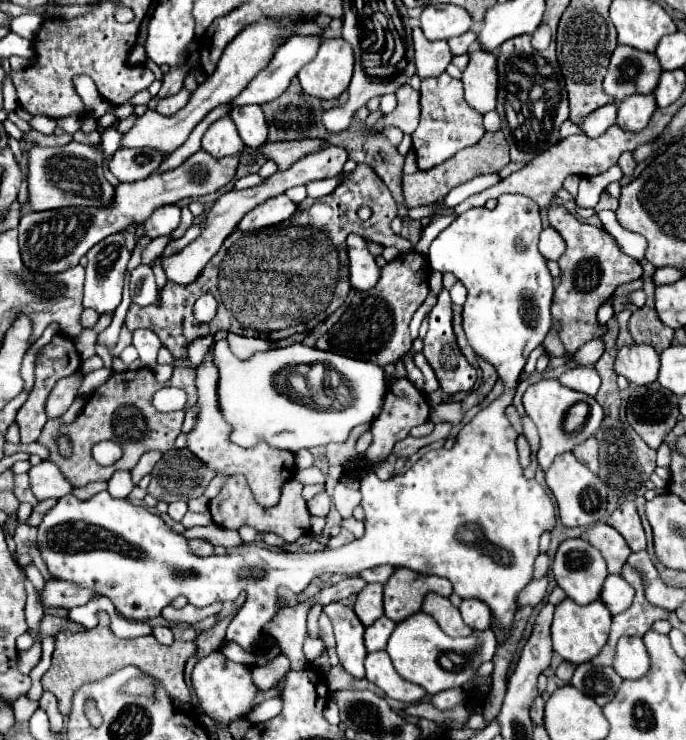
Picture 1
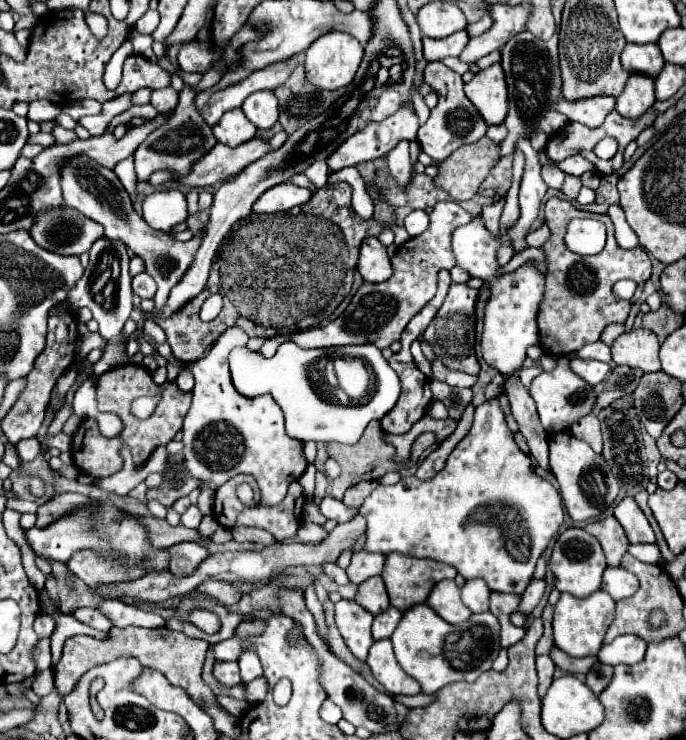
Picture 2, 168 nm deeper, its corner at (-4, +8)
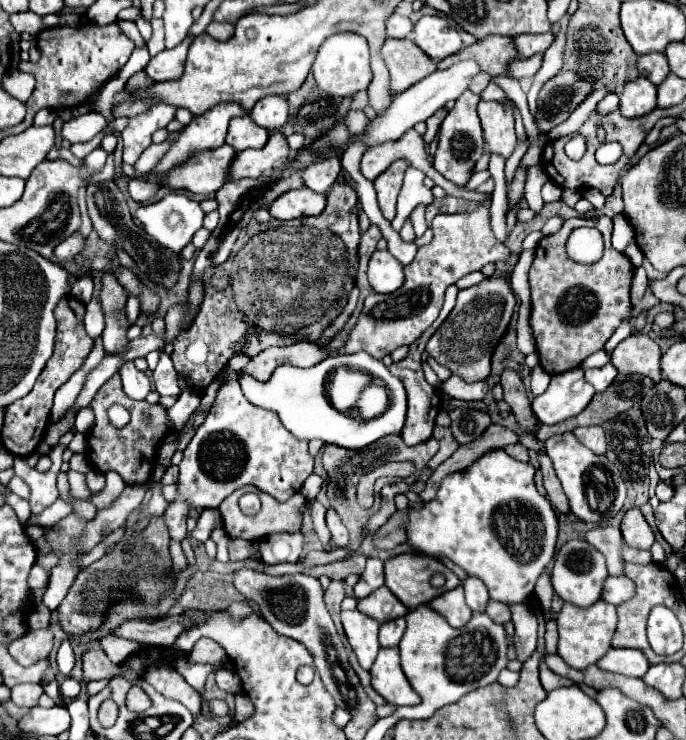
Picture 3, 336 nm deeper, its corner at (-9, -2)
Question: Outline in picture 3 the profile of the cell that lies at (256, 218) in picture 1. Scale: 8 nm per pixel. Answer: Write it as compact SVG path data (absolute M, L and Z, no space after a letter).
M300 188L300 190L290 190L276 198L276 202L270 204L268 212L272 218L278 220L294 220L302 216L314 216L320 214L326 206L326 196L316 194L310 188Z

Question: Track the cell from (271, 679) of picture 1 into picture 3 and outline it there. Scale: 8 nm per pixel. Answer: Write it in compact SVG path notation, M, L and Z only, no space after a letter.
M240 692L240 694L236 694L234 718L236 718L238 722L242 722L242 720L244 720L244 718L248 718L248 716L252 716L252 700L250 700L244 692Z

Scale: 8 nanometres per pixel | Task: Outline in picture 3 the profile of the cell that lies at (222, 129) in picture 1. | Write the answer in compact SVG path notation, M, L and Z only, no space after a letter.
M250 116L242 118L232 118L230 128L226 134L226 144L232 146L234 150L246 150L246 148L262 148L268 142L270 132L256 126Z

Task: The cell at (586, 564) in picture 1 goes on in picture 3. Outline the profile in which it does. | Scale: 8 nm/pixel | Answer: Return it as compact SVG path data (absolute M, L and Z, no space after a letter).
M570 540L558 550L556 562L552 568L552 586L554 586L554 592L564 602L570 602L580 608L592 606L594 602L602 598L606 578L608 578L608 570L606 570L604 556L594 546L590 546L586 540Z

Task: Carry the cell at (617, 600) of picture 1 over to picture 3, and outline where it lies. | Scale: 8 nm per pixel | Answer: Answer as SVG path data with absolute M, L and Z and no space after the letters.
M608 576L606 584L604 584L604 592L602 592L602 600L618 606L620 602L626 602L628 598L632 598L632 594L636 594L636 586L630 578L626 576Z

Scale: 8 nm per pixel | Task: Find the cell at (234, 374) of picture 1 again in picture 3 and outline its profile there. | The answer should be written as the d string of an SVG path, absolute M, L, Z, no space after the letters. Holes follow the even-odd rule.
M368 352L346 354L346 356L328 356L326 360L314 364L312 368L278 366L272 372L272 378L268 382L260 382L260 380L252 378L250 374L242 372L238 382L240 382L242 392L248 398L248 402L252 402L254 406L278 412L284 428L288 428L296 438L306 440L306 442L322 440L324 444L334 444L334 446L348 448L348 450L360 450L360 448L376 442L378 438L382 438L386 434L400 434L400 430L404 426L404 416L406 416L404 384L402 384L402 380L398 380L396 376L390 374L390 370L382 364L382 360L372 358ZM340 366L346 366L352 370L362 370L362 372L370 374L376 382L382 382L388 390L388 396L390 396L388 410L384 414L380 414L378 418L372 418L372 420L350 418L348 414L338 412L328 400L326 380L328 380L330 372L334 372Z

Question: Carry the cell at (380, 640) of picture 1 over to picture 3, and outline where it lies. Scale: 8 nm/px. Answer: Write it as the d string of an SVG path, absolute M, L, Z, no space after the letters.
M404 618L384 622L380 626L380 646L398 646L404 630L406 630L406 620Z

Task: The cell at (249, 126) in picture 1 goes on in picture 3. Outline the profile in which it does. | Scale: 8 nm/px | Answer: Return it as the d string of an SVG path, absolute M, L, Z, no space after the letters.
M266 96L256 102L256 106L250 110L250 118L266 128L268 132L280 130L288 120L288 104L284 96Z

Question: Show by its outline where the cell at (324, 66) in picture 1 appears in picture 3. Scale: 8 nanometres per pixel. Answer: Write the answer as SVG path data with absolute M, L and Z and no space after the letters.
M342 32L342 34L326 38L314 60L312 74L320 90L332 96L352 96L358 90L366 90L366 86L372 80L368 42L360 34L354 34L354 32Z

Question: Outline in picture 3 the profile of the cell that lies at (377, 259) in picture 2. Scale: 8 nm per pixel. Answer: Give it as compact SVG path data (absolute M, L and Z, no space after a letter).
M376 250L368 264L368 280L374 292L394 292L404 282L402 264L388 250Z

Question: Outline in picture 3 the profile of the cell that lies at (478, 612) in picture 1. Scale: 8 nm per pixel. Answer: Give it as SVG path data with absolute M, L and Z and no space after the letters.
M470 576L470 578L466 578L466 582L462 586L466 590L466 604L470 606L470 610L472 612L484 612L488 600L490 600L488 588L484 586L484 582Z

